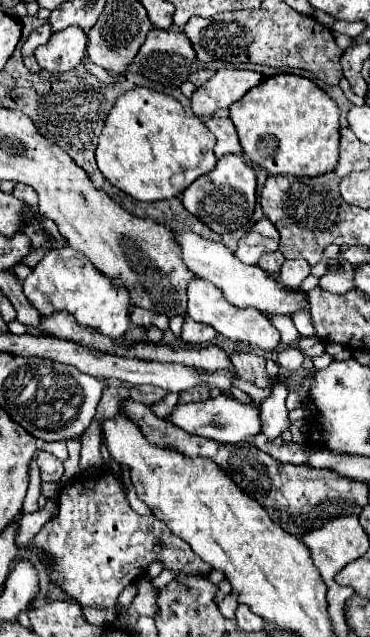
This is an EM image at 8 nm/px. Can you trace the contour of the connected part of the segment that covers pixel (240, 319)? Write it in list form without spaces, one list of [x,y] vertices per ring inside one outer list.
[[[203,279],[189,281],[187,299],[189,299],[189,317],[193,321],[211,325],[219,335],[229,337],[233,341],[245,341],[245,343],[257,345],[265,351],[271,351],[279,345],[281,337],[279,337],[277,329],[271,325],[271,321],[265,315],[261,315],[261,311],[257,311],[257,309],[237,309],[235,305],[229,305],[225,301],[223,293],[219,293],[219,289],[213,287],[209,281],[203,281]]]

